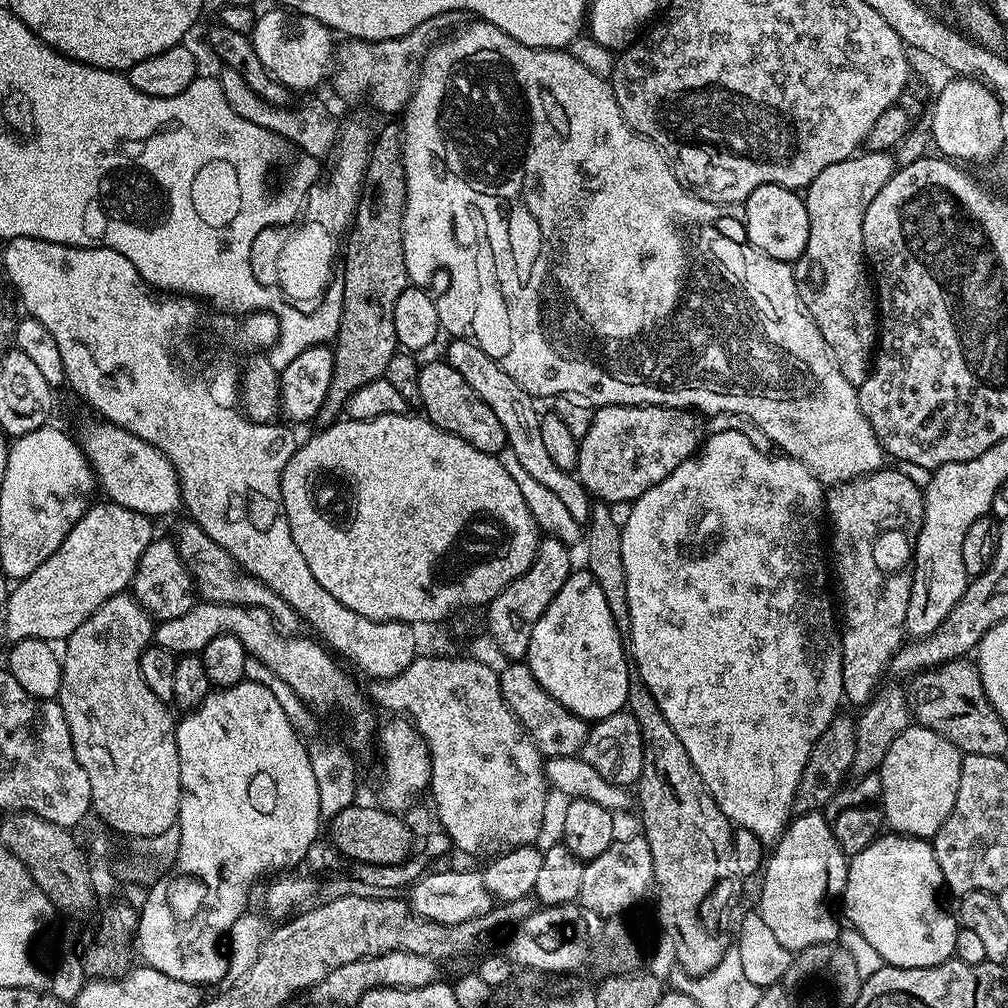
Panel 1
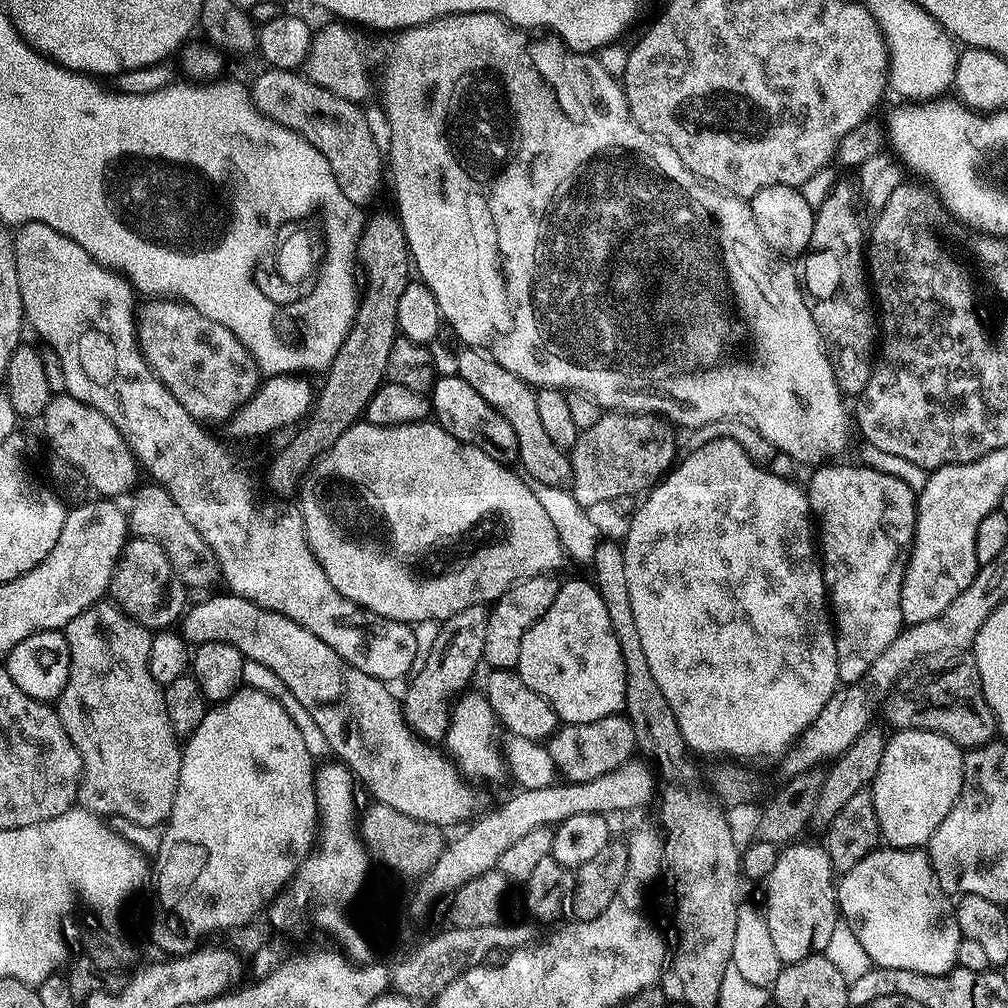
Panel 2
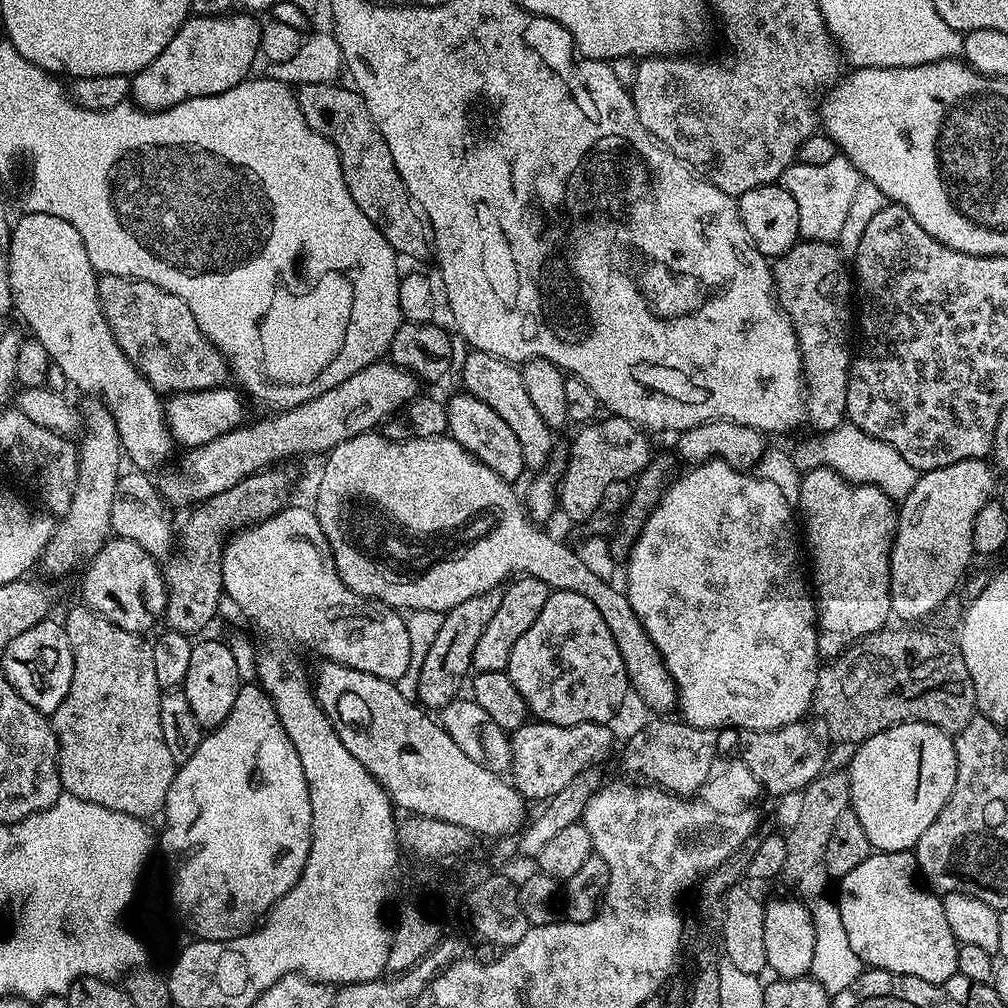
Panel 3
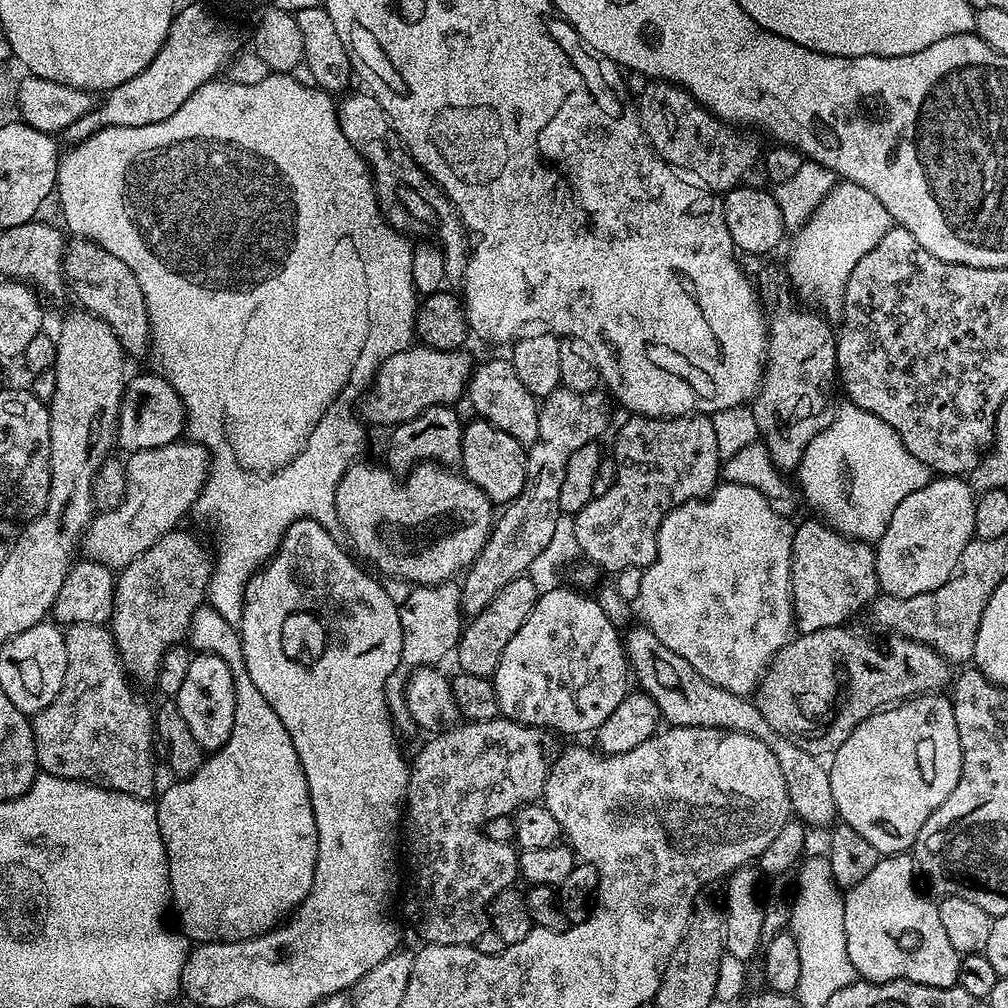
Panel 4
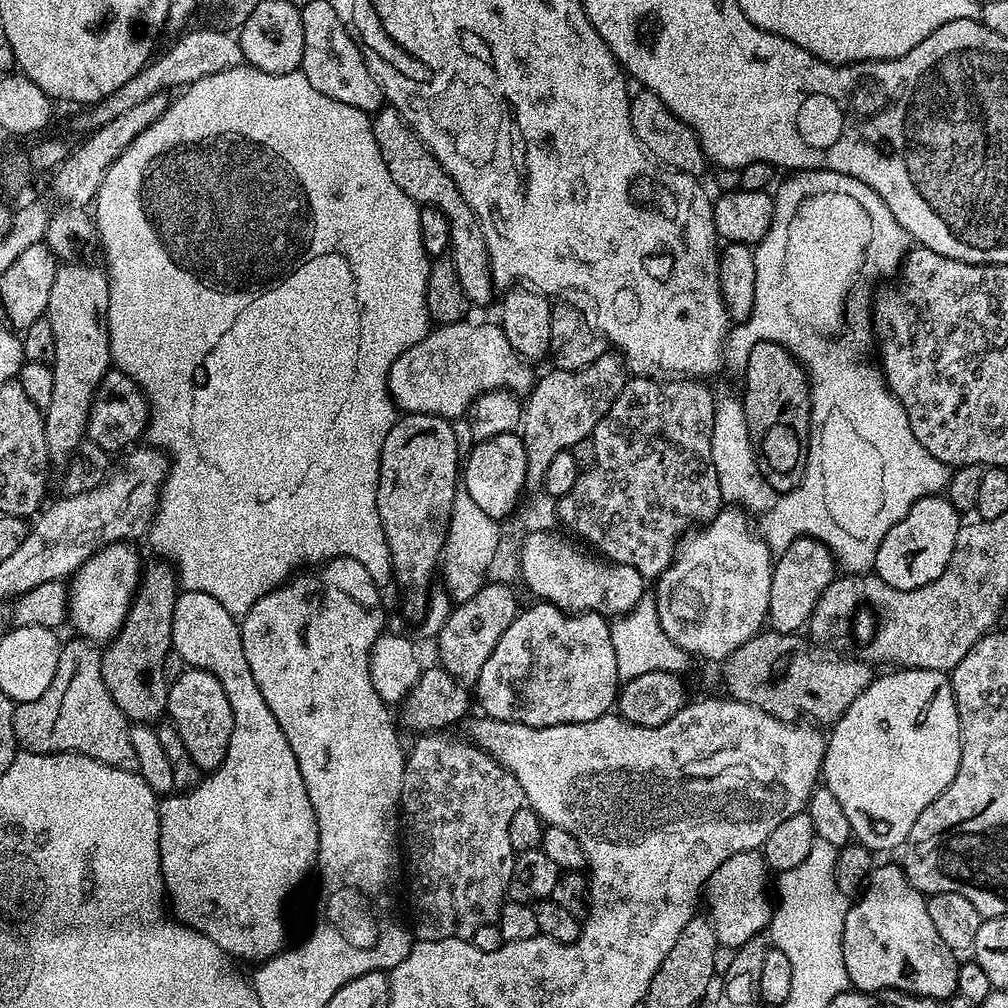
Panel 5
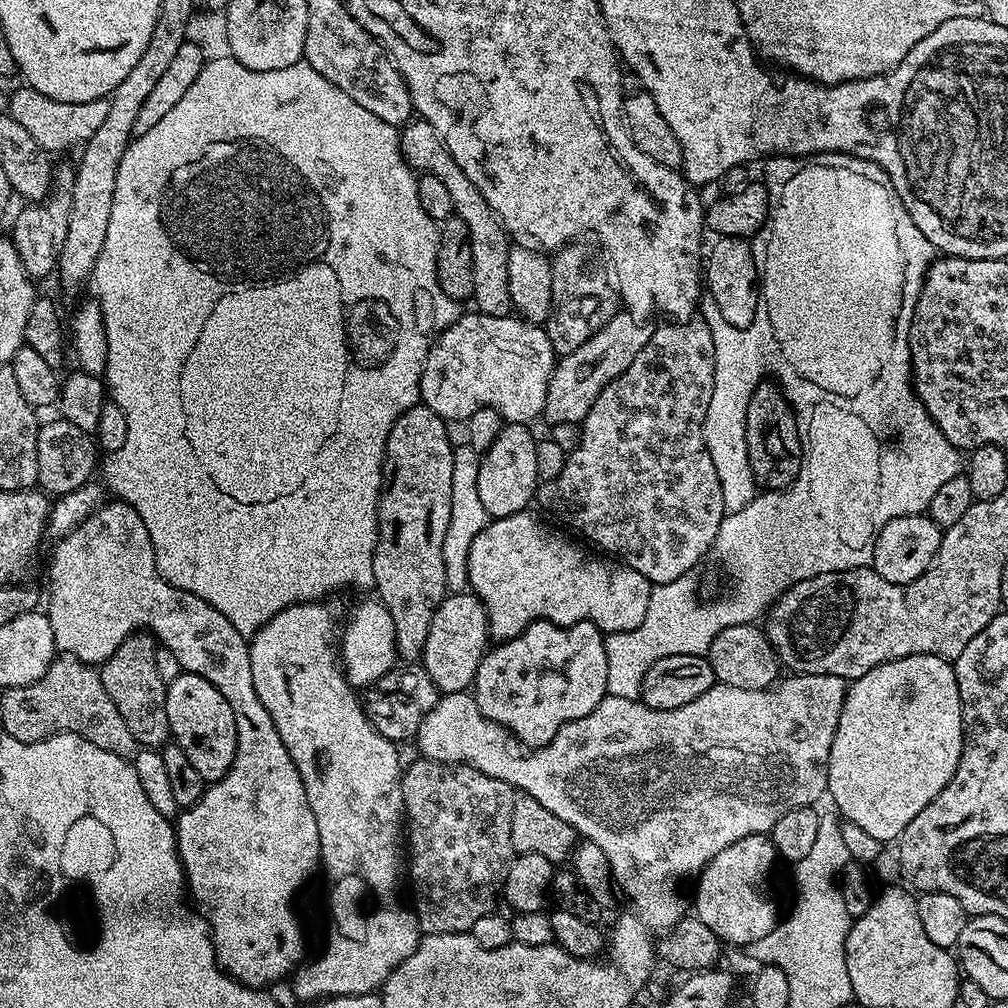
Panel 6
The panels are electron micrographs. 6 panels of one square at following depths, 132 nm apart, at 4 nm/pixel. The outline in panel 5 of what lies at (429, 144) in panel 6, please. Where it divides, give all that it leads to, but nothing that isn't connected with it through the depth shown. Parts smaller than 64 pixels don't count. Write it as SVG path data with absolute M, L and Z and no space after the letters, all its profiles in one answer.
M391 106L381 107L372 120L372 133L378 142L378 150L382 154L382 162L386 162L386 170L390 170L390 178L398 182L398 186L420 206L440 208L442 214L450 222L450 259L458 270L458 282L462 282L462 290L466 290L469 305L484 308L492 300L494 285L492 283L492 263L488 261L486 238L480 225L480 219L474 214L470 202L462 198L462 190L446 174L446 170L434 158L434 154L416 135L416 131L406 123L399 112Z

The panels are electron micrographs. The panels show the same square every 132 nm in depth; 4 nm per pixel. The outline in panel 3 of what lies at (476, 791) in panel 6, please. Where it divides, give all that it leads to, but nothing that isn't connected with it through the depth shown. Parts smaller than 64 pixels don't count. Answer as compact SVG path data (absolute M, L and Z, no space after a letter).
M525 722L511 733L512 767L511 783L516 785L525 801L547 801L570 786L582 770L599 765L600 759L612 748L612 732L607 723L575 724L574 726L558 726L543 722Z

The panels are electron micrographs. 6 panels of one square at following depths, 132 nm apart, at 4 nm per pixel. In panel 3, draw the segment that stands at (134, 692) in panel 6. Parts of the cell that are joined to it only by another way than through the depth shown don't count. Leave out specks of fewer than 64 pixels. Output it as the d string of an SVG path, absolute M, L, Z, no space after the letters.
M273 466L242 478L238 486L230 486L230 490L222 490L222 494L199 501L189 511L193 512L189 514L184 529L180 528L178 532L178 551L168 556L162 568L164 584L168 587L168 601L162 620L171 631L185 634L200 632L215 618L224 596L222 554L226 538L289 507L288 495L291 492L291 470L288 466Z

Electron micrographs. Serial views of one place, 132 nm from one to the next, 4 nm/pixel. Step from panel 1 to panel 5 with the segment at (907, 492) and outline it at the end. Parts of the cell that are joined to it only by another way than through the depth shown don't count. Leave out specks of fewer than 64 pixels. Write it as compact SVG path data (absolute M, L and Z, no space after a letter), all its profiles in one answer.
M800 536L785 552L779 553L772 565L772 582L770 586L770 606L767 623L771 631L796 634L807 625L812 611L820 601L820 595L837 579L838 565L832 551L822 542L809 536Z

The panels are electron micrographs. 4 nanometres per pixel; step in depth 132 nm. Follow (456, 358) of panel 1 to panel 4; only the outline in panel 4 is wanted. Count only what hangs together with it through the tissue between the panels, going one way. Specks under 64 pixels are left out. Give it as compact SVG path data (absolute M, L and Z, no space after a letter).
M511 359L488 360L485 364L477 363L472 375L468 378L466 400L472 403L472 408L479 419L498 426L498 430L506 430L510 438L518 443L530 446L538 438L538 414L540 404L538 397L530 394L526 386L522 386L518 374L514 374Z

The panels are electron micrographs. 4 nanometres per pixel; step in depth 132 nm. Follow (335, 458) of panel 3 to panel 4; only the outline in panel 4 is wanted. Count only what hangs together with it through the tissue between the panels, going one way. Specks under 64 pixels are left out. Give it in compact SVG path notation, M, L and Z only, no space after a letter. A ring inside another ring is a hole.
M431 462L416 465L403 478L398 478L397 473L387 467L364 463L350 465L342 482L338 482L336 518L352 543L351 551L369 569L375 570L381 577L397 576L400 580L409 580L409 585L419 586L451 581L474 563L486 546L494 523L494 505L482 494L482 490L478 490L478 486L474 486L474 482L451 467ZM443 512L460 512L460 524L448 524ZM647 626L639 627L629 627L627 629L629 632L623 633L624 653L628 655L628 667L635 683L636 680L640 683L637 684L639 691L654 698L661 717L669 725L677 728L727 728L737 732L745 732L762 742L766 742L766 746L770 746L774 758L778 758L778 764L782 766L782 778L786 778L786 792L790 794L792 816L809 829L824 827L827 829L829 826L835 825L838 817L834 794L830 791L830 774L827 767L817 757L802 750L802 746L794 746L794 742L790 742L790 738L782 738L782 734L778 734L778 730L774 730L774 726L770 726L770 722L766 722L766 718L762 718L762 714L748 696L739 696L730 690L722 690L722 686L714 686L714 682L702 678L702 674L698 674L698 670L694 670L694 666L690 666L690 662L686 662L686 658L674 654L674 650L670 650L670 646L658 642L656 635Z

